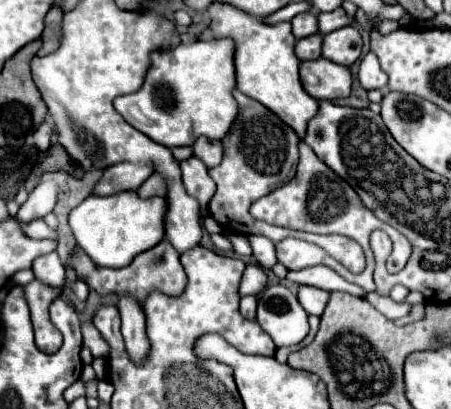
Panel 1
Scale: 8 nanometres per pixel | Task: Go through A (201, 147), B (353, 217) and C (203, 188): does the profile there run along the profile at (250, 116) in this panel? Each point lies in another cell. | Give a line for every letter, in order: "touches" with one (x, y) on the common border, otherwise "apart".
A: touches (222, 155)
B: touches (302, 230)
C: touches (215, 184)

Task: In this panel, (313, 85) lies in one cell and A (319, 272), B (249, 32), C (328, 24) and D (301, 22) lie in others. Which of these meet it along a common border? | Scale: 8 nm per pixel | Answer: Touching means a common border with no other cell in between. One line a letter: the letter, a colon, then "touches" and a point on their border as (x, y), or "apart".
A: apart
B: touches (303, 85)
C: apart
D: apart

